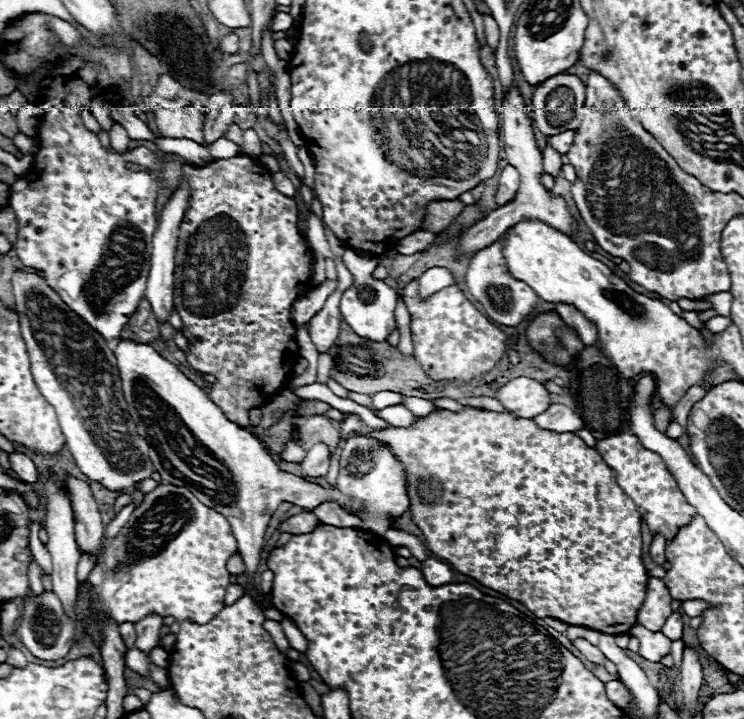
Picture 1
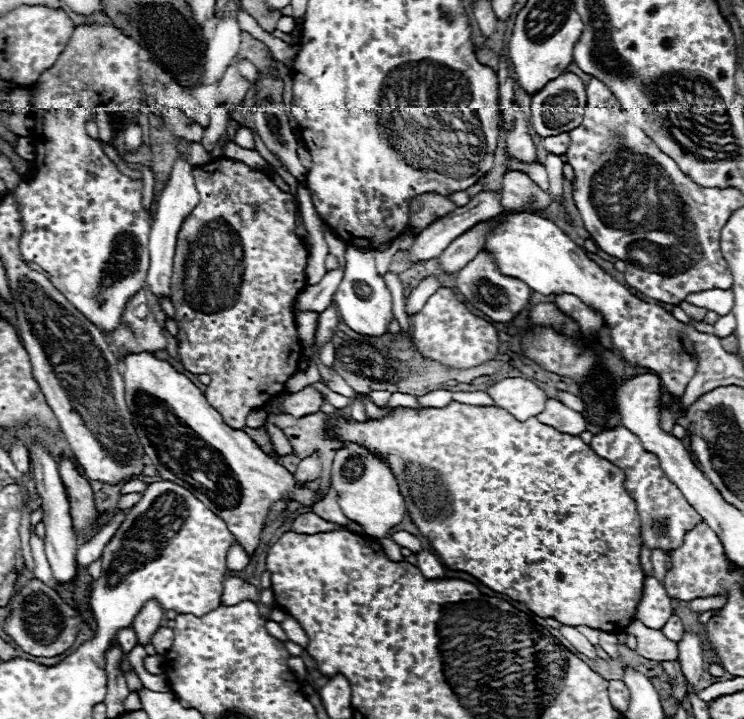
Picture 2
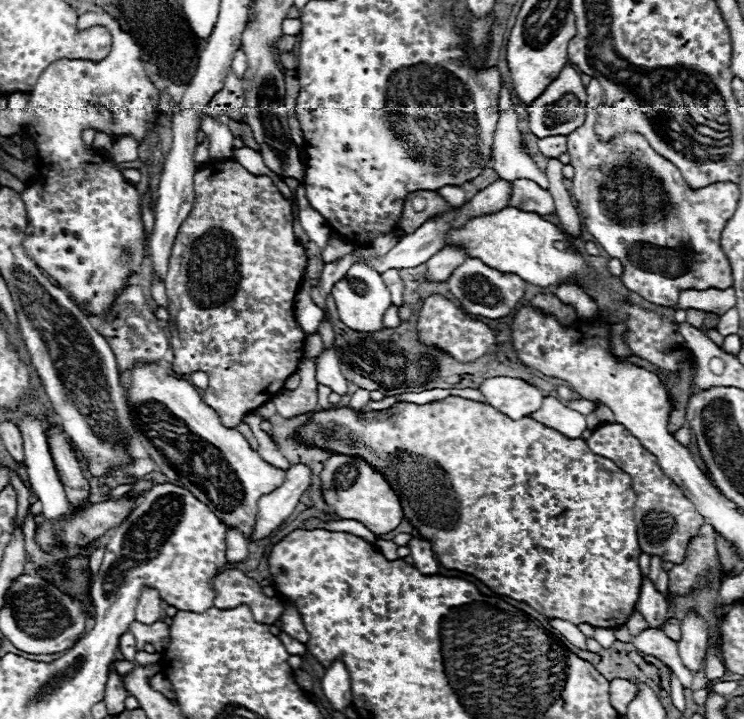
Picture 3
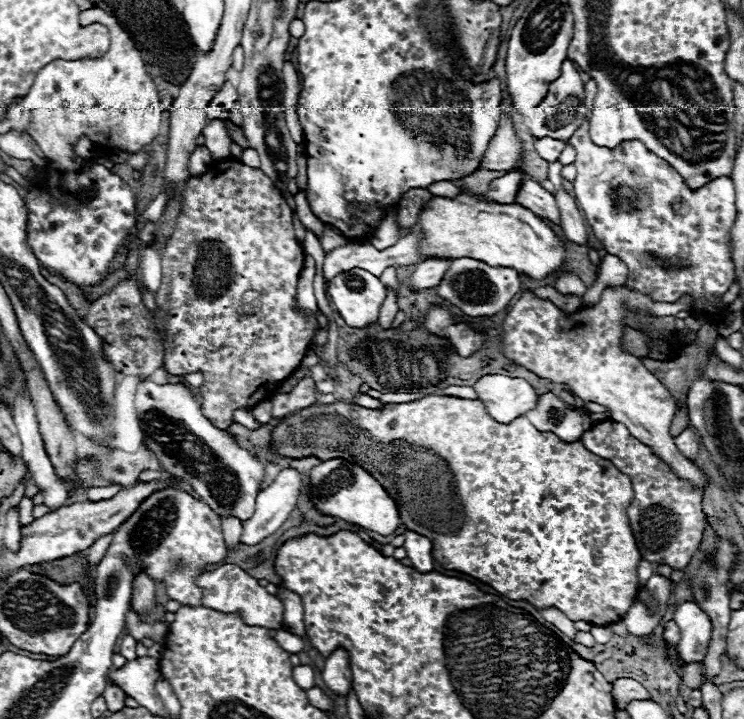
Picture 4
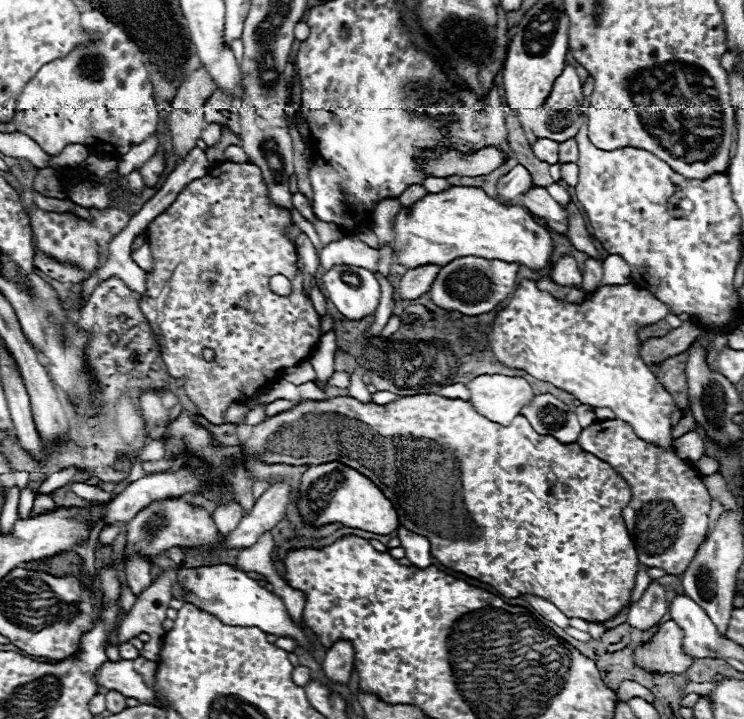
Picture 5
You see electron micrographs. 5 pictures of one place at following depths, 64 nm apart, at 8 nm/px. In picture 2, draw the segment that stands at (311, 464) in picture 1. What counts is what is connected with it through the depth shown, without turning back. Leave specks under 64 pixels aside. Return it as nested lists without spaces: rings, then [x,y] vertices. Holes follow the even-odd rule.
[[[310,456],[306,460],[302,460],[296,468],[296,472],[292,474],[294,480],[296,480],[296,486],[302,486],[302,484],[308,484],[312,480],[316,480],[320,476],[320,458],[316,456]]]

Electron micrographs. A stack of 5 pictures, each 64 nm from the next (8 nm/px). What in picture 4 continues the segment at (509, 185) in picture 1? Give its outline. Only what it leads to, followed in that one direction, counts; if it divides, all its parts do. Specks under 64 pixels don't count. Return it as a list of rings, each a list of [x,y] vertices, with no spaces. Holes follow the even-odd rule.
[[[524,180],[524,184],[518,190],[516,204],[536,212],[536,216],[540,218],[548,218],[550,222],[560,224],[560,210],[554,196],[548,190],[544,190],[538,182]]]

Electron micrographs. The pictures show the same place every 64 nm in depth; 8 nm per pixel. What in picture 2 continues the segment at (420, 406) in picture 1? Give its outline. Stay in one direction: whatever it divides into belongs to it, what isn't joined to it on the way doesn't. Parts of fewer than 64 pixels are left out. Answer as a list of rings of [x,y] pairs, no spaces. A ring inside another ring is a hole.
[[[398,392],[393,393],[390,400],[384,406],[380,406],[380,408],[395,408],[398,406],[416,406],[416,408],[420,408],[415,396]]]

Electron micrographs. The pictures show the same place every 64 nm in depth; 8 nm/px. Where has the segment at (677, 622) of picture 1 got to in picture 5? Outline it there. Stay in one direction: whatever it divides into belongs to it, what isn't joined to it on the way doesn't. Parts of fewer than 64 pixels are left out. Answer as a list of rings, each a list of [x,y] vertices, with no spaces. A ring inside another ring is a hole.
[[[666,620],[660,624],[658,632],[650,641],[637,646],[635,650],[636,666],[650,674],[682,674],[694,662],[682,648],[684,630],[674,622]]]

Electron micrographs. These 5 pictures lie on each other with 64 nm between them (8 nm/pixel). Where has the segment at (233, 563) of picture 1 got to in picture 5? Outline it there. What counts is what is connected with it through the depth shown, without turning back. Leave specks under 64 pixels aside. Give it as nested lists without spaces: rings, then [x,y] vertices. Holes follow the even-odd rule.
[[[230,500],[226,504],[220,504],[214,512],[212,512],[212,520],[216,524],[216,528],[222,532],[222,534],[228,534],[230,530],[234,530],[238,526],[238,522],[242,520],[244,516],[244,510],[238,502]]]

